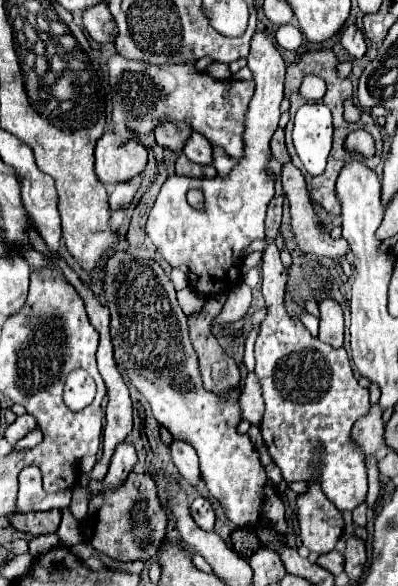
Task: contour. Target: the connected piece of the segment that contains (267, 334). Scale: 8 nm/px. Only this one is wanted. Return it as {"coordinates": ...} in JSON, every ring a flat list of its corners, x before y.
{"coordinates":[[266,240,266,248,262,250,262,294,266,300,268,316,260,324,260,334,256,340,256,374,260,378,264,390,266,412,260,424,262,438,268,446,268,452,276,466,282,470,282,478,290,482,310,482,314,476,314,460,316,450,324,448,322,456,322,490,334,502,338,510,354,510,358,504,366,500,368,480,366,480,366,466,364,454,358,444,352,444,350,430,354,422,364,416,370,408,368,390,358,384,354,378,348,354,344,348,332,348,330,344,312,338,310,332,304,328,302,322,292,320,284,310,284,288,286,288,286,268,280,262,280,252,274,240]]}

